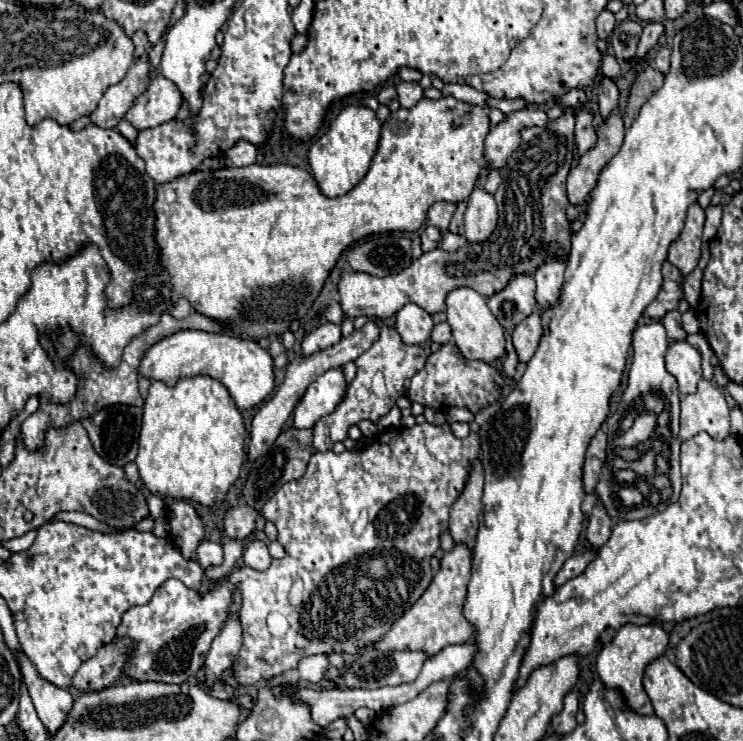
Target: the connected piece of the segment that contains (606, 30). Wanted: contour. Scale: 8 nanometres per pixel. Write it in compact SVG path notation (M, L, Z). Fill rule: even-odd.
M604 9L598 17L596 17L596 27L598 27L598 37L600 39L608 39L608 35L612 33L612 29L616 27L616 19L614 13Z

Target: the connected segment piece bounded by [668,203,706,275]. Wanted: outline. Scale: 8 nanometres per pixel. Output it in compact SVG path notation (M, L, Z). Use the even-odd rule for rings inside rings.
M698 203L688 207L688 215L684 221L684 229L680 237L668 249L668 261L688 275L700 259L700 245L702 245L702 229L704 229L704 209Z

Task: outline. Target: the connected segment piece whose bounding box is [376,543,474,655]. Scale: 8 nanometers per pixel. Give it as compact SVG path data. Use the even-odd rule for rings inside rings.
M456 543L452 551L448 551L442 561L440 569L434 575L432 583L424 591L424 595L414 603L414 607L396 621L396 625L384 635L384 641L376 643L378 649L384 651L426 651L428 655L436 655L440 649L456 643L466 643L474 635L474 625L466 621L462 615L466 587L470 581L470 565L472 565L472 551L464 543Z

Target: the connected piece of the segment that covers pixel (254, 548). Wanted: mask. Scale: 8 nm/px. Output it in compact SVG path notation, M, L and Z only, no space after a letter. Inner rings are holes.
M250 541L250 545L244 549L244 555L242 555L242 563L246 567L252 567L252 569L258 569L258 571L264 571L268 569L272 557L268 553L268 547L266 543L262 541Z

